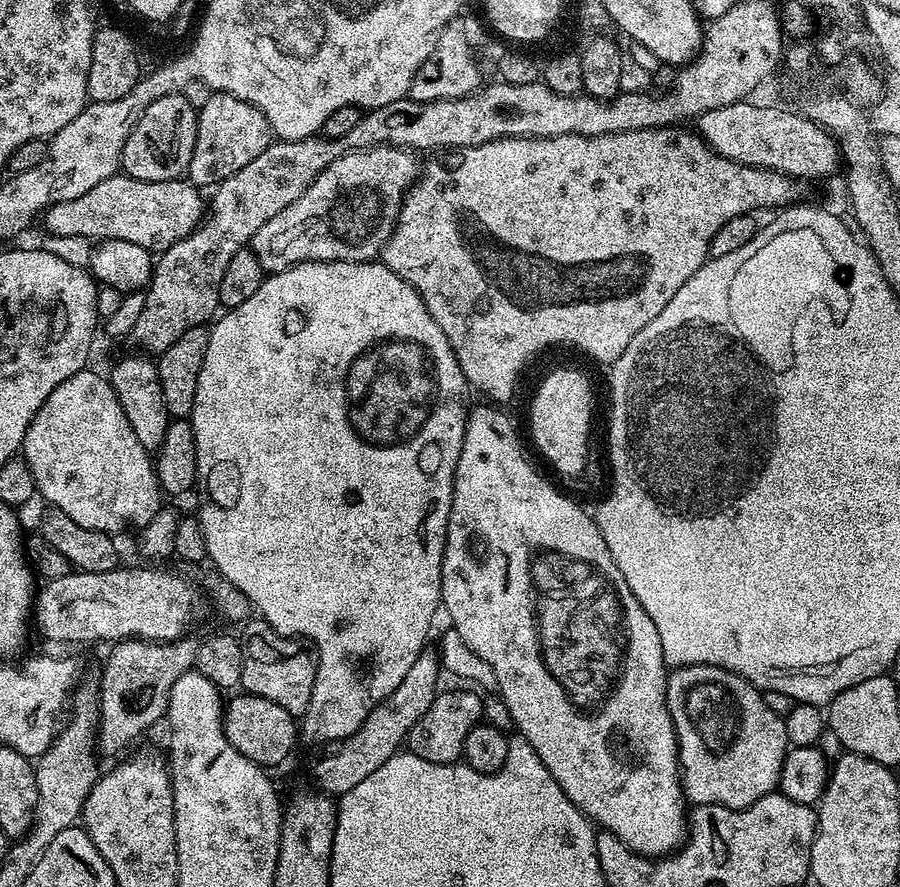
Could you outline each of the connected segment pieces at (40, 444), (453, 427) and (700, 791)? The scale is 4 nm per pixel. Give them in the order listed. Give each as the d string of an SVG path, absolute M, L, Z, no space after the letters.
M85 370L66 378L62 386L54 386L50 398L42 402L26 430L22 459L28 463L30 474L34 474L37 493L41 497L44 495L51 507L74 518L78 526L86 526L86 530L109 534L128 532L131 528L139 530L154 518L154 514L158 514L162 506L153 457L144 449L142 442L138 442L107 375L99 376Z
M311 260L310 262L295 264L292 268L265 275L262 286L258 286L258 290L254 290L254 298L246 298L246 302L242 302L242 306L227 309L223 314L225 316L222 317L223 315L221 315L211 325L208 333L206 358L202 358L202 370L198 374L198 390L194 394L194 410L190 417L192 429L194 430L194 442L196 443L196 457L198 458L198 470L196 471L198 488L199 491L204 491L205 498L212 503L202 505L200 512L198 511L202 534L206 538L208 560L210 564L213 564L220 571L219 575L223 580L234 585L246 597L249 605L255 611L256 608L260 611L257 612L259 619L269 624L278 634L303 638L305 641L310 642L311 647L314 649L316 654L316 677L314 678L308 709L304 711L304 715L298 724L299 735L303 739L305 736L306 739L313 740L317 746L325 745L328 740L345 741L358 731L362 726L362 722L372 710L377 708L390 694L394 694L394 690L398 690L398 685L402 683L402 678L406 678L410 666L414 666L418 654L425 651L427 644L424 643L428 640L428 631L432 628L432 619L435 618L436 611L438 613L441 611L442 558L444 557L444 543L448 537L448 515L452 505L452 482L456 479L456 463L462 450L464 431L466 430L466 422L470 411L468 404L470 389L462 370L458 366L456 355L446 338L446 334L442 334L442 330L438 330L438 322L434 322L434 318L430 318L430 314L426 310L422 298L414 290L414 286L410 286L408 281L398 278L398 274L394 274L394 270L390 270L382 262L359 264L358 262L346 262L345 260Z
M718 666L673 668L668 674L666 702L676 731L676 754L680 761L680 785L693 805L717 804L749 808L758 798L777 791L782 762L789 750L784 717L766 706L764 692L736 672Z

